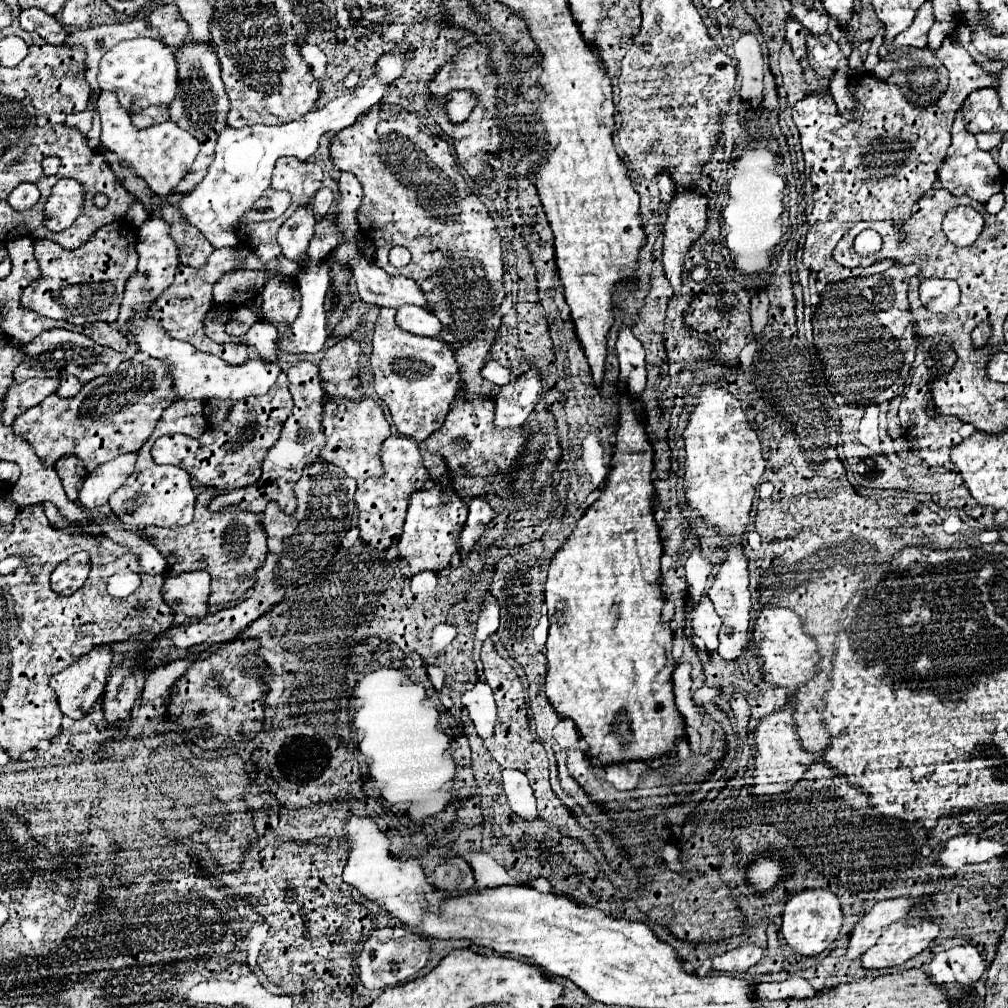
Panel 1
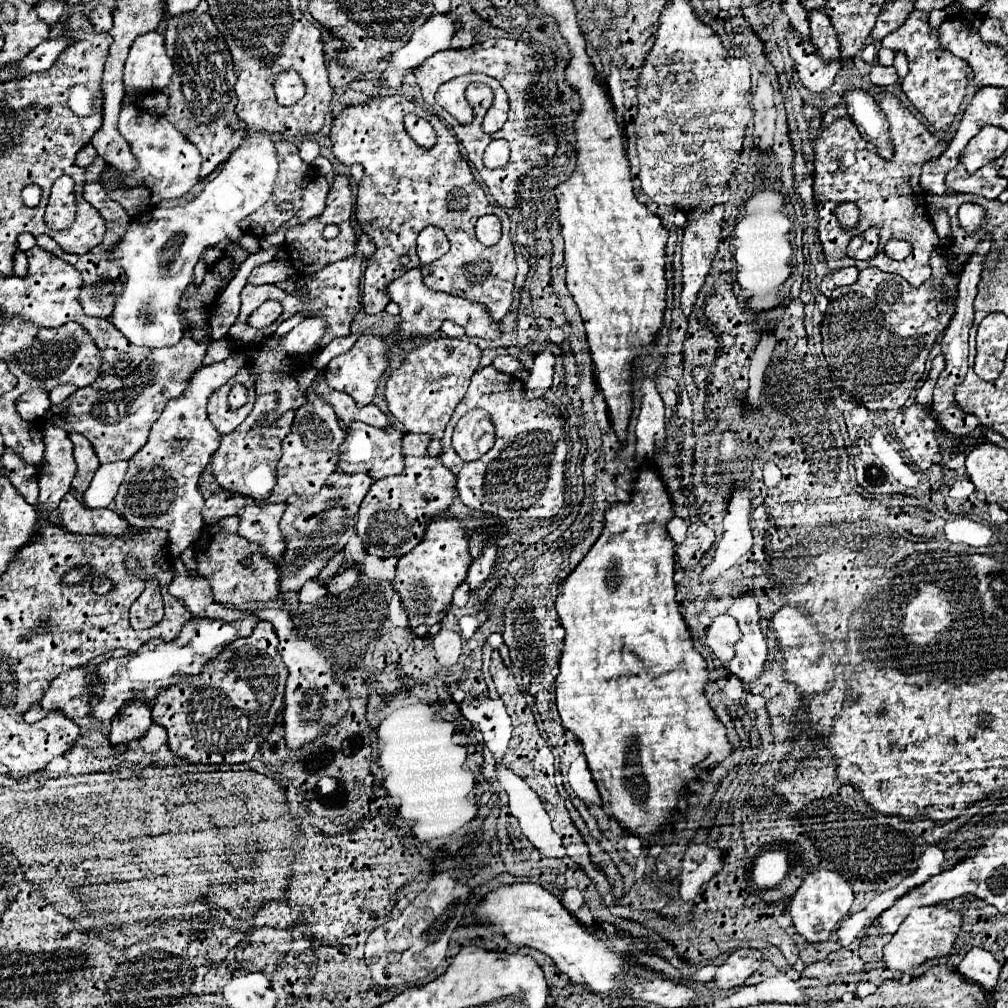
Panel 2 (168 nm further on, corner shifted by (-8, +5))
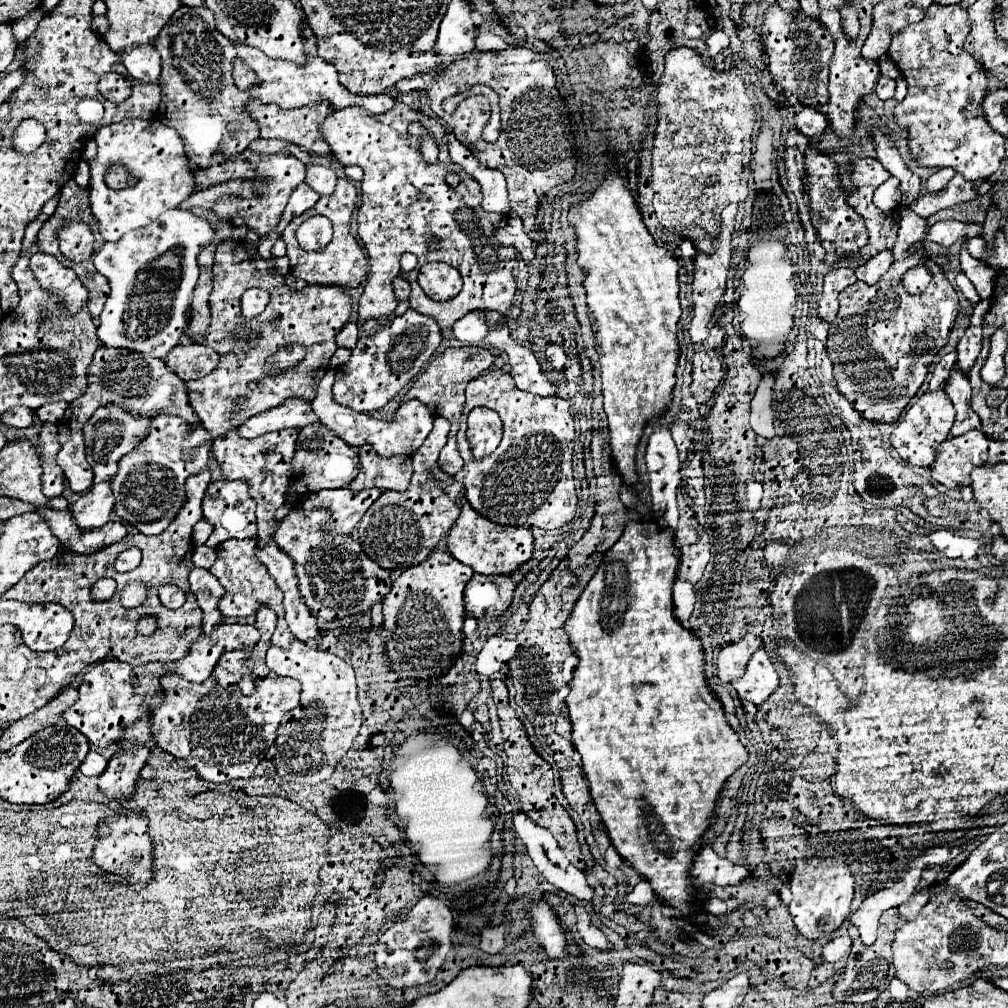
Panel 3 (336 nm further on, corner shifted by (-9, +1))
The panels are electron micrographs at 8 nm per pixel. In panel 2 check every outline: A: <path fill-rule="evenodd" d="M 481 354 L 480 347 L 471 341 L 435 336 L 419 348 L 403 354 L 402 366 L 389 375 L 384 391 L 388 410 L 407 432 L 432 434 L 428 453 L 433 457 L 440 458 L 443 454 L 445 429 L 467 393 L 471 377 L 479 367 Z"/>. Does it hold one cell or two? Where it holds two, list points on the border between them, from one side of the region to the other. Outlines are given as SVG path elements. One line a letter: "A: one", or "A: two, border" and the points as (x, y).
A: one

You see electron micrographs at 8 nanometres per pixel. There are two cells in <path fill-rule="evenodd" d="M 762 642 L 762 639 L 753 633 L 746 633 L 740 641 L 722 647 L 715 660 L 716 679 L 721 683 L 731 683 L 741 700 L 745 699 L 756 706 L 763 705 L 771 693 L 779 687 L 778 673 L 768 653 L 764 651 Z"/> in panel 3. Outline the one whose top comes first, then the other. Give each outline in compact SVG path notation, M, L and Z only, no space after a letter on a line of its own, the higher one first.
M746 633L740 641L734 641L722 647L715 660L716 679L721 683L730 684L732 680L742 678L746 672L748 660L762 642L762 639L753 633Z
M759 646L752 653L742 678L731 681L732 687L737 691L741 700L745 699L754 705L763 705L767 698L778 686L778 673L764 651L764 646Z

